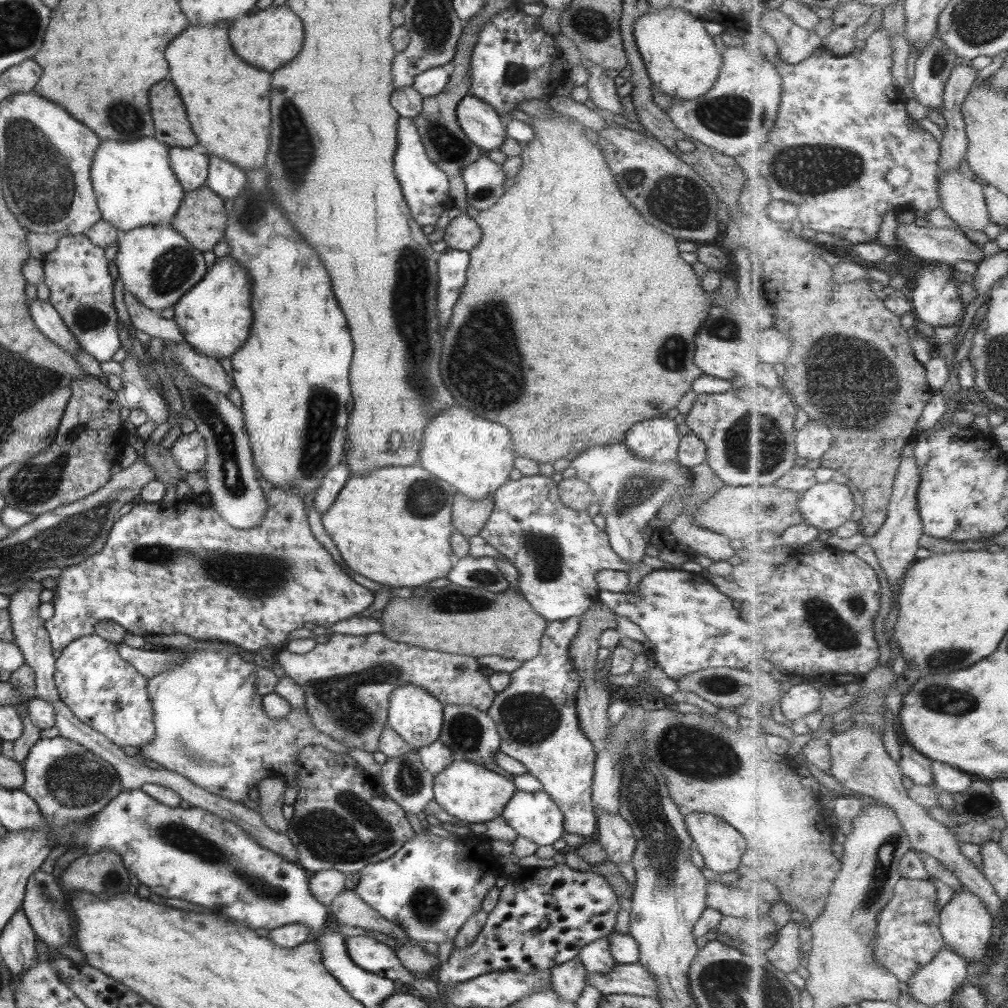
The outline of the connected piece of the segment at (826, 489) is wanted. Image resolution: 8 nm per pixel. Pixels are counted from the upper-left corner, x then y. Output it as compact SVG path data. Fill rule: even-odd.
M837 482L818 483L811 490L802 493L800 498L801 515L804 516L806 522L817 529L833 532L837 528L844 526L847 522L850 522L851 518L853 518L855 506L858 505L853 502L852 493L847 486L837 484Z

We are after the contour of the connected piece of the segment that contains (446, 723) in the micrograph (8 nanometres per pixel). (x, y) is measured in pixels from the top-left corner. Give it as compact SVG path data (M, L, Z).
M445 705L442 720L438 739L452 750L455 761L465 759L480 765L492 762L492 754L499 750L500 739L486 711L478 711L469 705Z

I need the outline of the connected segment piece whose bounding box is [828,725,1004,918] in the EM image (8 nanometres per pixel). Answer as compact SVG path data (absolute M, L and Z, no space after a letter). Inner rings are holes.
M855 725L842 734L829 736L832 765L828 773L843 787L888 804L900 818L911 840L911 846L914 846L915 850L930 854L946 869L956 873L962 884L973 891L973 894L979 895L988 906L990 913L997 918L1004 900L995 892L994 886L986 879L984 873L981 873L977 866L959 850L959 842L949 831L949 827L937 822L933 816L929 816L926 808L910 797L909 789L903 786L904 772L901 765L892 760L885 750L882 735L883 733L877 733L868 726Z

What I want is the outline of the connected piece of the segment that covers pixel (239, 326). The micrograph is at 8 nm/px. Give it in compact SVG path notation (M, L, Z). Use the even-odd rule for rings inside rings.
M225 255L216 258L215 262L206 268L206 274L203 275L203 278L196 282L189 291L185 291L185 294L177 299L177 302L174 302L172 319L177 323L177 328L180 330L185 343L201 356L208 356L218 361L221 357L231 357L238 348L245 344L245 338L247 338L247 332L251 326L249 297L249 277L246 276L242 266Z

